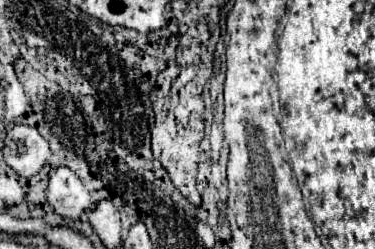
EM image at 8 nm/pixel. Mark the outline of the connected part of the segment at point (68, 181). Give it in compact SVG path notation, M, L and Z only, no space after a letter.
M59 167L51 173L47 201L57 215L73 221L79 219L83 211L95 207L89 197L89 191L69 167Z

